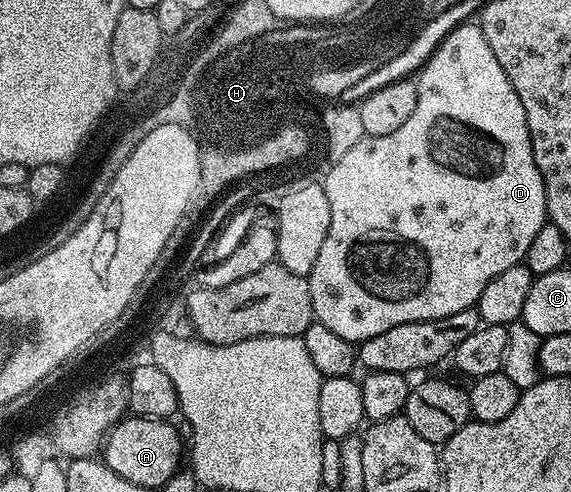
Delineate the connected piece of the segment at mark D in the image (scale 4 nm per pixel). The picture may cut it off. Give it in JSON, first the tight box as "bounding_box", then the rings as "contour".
{"bounding_box":[307,22,547,342],"contour":[[[466,22],[451,29],[416,73],[415,79],[417,101],[411,118],[407,118],[407,122],[403,122],[403,126],[399,126],[399,130],[392,134],[366,136],[364,140],[355,142],[355,146],[351,146],[351,150],[347,150],[347,154],[335,162],[323,180],[327,206],[331,206],[331,226],[327,226],[327,238],[323,238],[323,246],[319,246],[319,258],[315,258],[315,266],[307,277],[311,286],[313,315],[316,323],[327,326],[327,330],[339,334],[339,338],[354,342],[375,338],[375,334],[383,334],[383,330],[391,330],[391,326],[399,326],[403,322],[438,320],[447,318],[447,314],[459,314],[459,310],[474,307],[491,278],[503,274],[503,270],[511,270],[511,266],[526,259],[535,234],[547,223],[545,183],[539,174],[539,166],[535,166],[523,102],[519,102],[519,94],[515,94],[507,74],[503,74],[503,66],[499,66],[491,46],[487,46],[487,38],[483,38],[480,26]]]}

